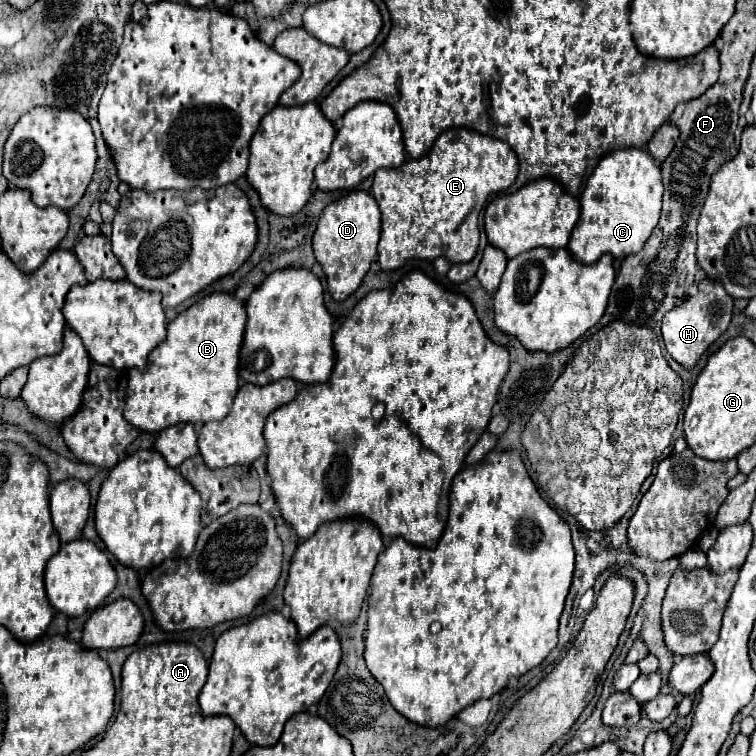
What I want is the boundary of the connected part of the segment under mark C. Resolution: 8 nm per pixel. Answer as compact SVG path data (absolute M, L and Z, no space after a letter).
M620 148L604 156L580 196L580 222L572 230L568 250L576 260L590 264L602 254L622 258L642 250L660 218L662 208L660 166L644 148Z

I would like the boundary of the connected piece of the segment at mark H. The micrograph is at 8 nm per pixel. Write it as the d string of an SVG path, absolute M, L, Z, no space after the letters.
M704 278L698 284L698 294L686 298L680 306L676 306L664 316L662 320L664 346L678 364L682 364L684 368L692 368L698 362L698 358L710 348L710 344L718 340L720 334L726 332L730 318L732 318L732 298L718 280Z

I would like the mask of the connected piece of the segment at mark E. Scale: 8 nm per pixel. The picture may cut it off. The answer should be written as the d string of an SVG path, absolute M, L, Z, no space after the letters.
M450 128L438 136L428 154L404 162L400 168L382 168L374 174L372 196L382 212L382 236L378 244L378 262L382 270L400 268L406 260L434 260L446 256L450 262L470 262L478 250L478 216L494 192L506 190L518 176L518 156L502 140L480 134L470 128Z

